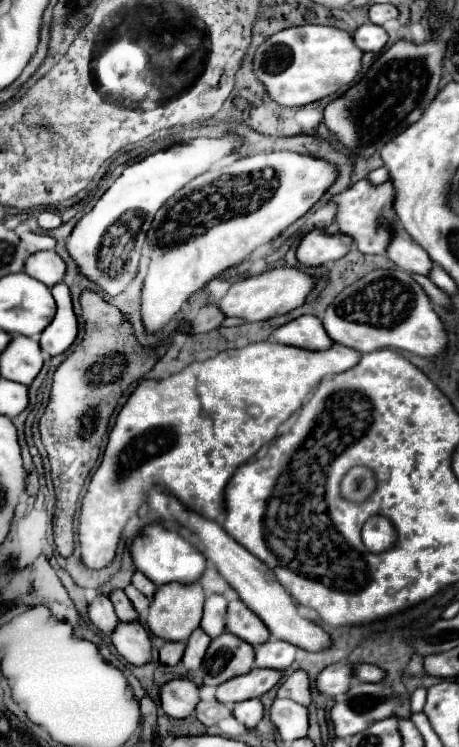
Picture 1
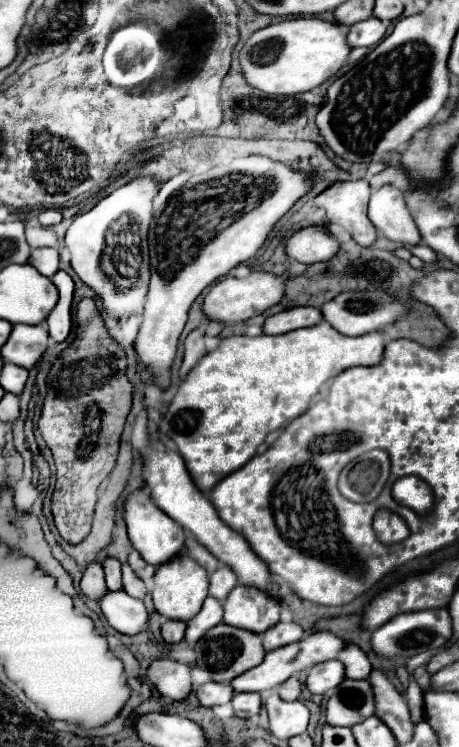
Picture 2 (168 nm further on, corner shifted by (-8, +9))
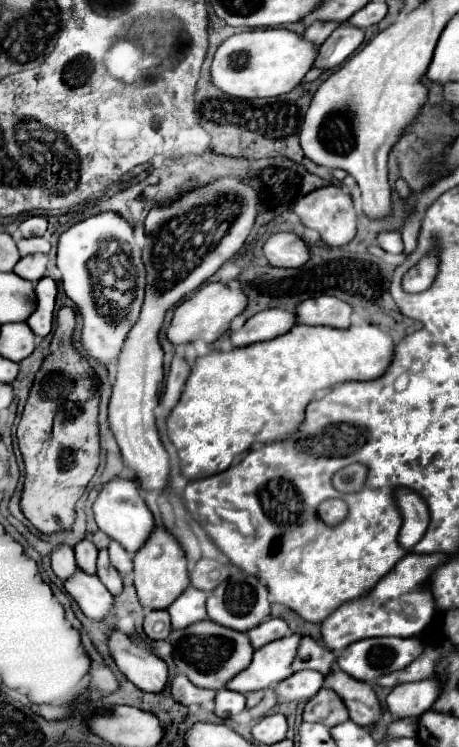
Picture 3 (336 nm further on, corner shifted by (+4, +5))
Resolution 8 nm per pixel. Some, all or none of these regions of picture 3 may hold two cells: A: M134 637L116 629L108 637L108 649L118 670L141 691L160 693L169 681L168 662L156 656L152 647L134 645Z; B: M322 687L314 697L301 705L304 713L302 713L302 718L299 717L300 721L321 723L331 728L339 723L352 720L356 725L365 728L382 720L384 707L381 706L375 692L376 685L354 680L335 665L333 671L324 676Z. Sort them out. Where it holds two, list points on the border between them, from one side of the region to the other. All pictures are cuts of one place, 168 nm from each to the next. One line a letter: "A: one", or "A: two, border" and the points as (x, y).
A: one
B: two, border (323, 688), (330, 688), (339, 697), (350, 719)

